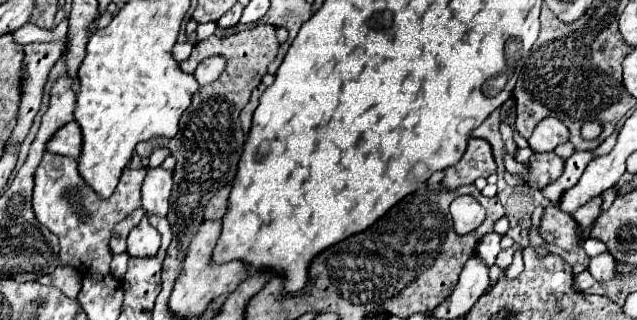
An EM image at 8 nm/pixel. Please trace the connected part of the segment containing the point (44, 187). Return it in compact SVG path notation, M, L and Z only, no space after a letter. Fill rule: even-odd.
M47 152L35 170L33 188L33 212L35 218L49 228L59 238L59 264L77 268L83 278L103 278L109 276L111 250L109 238L113 228L129 216L133 210L141 208L141 186L147 176L147 168L123 168L115 192L103 200L97 192L87 186L83 176L79 176L79 162L75 158L59 156Z

